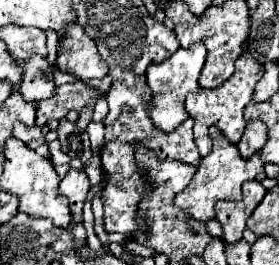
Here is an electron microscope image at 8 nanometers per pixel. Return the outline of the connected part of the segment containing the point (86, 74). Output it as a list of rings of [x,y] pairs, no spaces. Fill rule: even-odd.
[[[76,24],[68,28],[68,38],[62,44],[62,52],[56,58],[56,66],[60,72],[72,74],[78,80],[94,80],[94,78],[104,78],[108,74],[108,66],[100,58],[96,44],[90,36],[82,34],[74,38]]]

